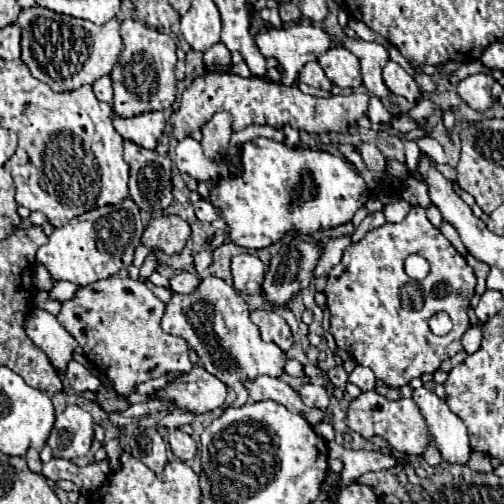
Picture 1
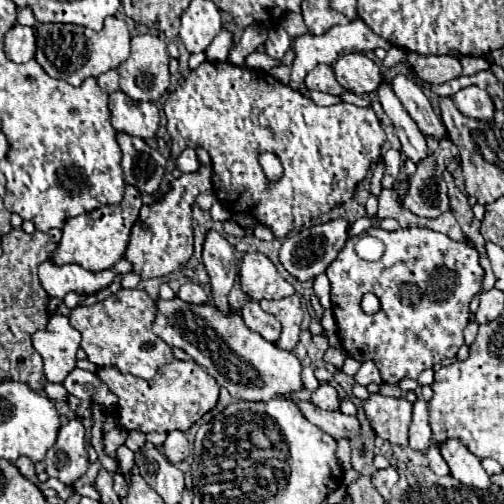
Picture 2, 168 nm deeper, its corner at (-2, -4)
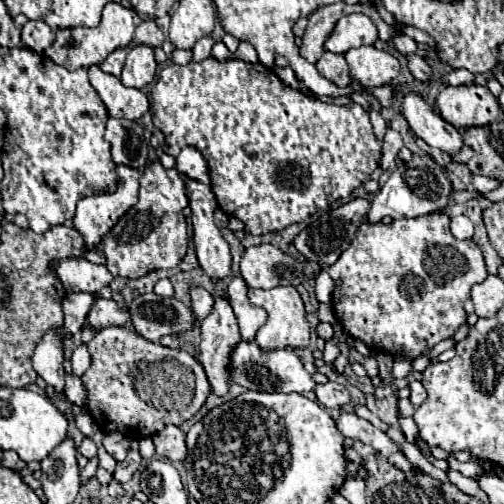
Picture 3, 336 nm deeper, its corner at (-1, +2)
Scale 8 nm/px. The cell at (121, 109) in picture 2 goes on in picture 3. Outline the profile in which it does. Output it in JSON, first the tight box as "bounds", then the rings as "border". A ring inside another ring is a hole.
{"bounds":[88,66,150,120],"border":[[[90,66],[88,70],[90,70],[90,82],[100,94],[112,118],[140,120],[150,110],[150,102],[144,92],[124,86],[120,78],[102,72],[98,66]]]}

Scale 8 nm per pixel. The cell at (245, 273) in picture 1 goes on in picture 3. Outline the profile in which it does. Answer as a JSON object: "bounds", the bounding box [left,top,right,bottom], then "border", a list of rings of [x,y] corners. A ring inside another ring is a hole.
{"bounds":[240,244,320,290],"border":[[[260,244],[252,246],[244,252],[240,262],[242,278],[246,280],[248,288],[262,288],[272,290],[276,286],[298,286],[306,280],[306,268],[308,278],[316,276],[320,272],[320,266],[314,262],[300,264],[292,256],[280,252],[272,244]]]}

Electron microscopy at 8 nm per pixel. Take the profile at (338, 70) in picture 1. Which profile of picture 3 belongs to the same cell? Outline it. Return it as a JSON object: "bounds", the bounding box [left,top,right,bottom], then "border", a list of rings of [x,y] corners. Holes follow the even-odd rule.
{"bounds":[344,46,400,88],"border":[[[374,46],[352,48],[344,54],[344,58],[346,58],[352,80],[366,88],[384,86],[392,78],[396,78],[400,72],[398,58]]]}

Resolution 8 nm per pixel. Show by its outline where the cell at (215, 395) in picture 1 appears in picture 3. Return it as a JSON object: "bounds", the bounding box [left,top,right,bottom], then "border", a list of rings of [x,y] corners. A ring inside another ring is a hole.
{"bounds":[82,328,210,438],"border":[[[106,328],[100,330],[92,342],[88,344],[88,352],[92,356],[90,368],[82,374],[82,382],[88,390],[86,410],[98,422],[102,432],[120,432],[128,438],[144,438],[152,436],[154,430],[164,428],[166,424],[180,426],[188,418],[192,418],[206,402],[210,394],[210,382],[202,364],[184,350],[166,348],[162,344],[154,344],[130,332],[126,328]]]}

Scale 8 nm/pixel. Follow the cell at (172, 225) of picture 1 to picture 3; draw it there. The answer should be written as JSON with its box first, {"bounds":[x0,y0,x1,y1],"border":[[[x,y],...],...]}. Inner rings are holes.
{"bounds":[100,162,188,278],"border":[[[160,162],[150,164],[140,178],[140,202],[132,206],[118,220],[118,224],[108,232],[108,236],[104,236],[100,244],[100,252],[104,252],[108,260],[106,268],[114,276],[122,276],[122,278],[142,278],[152,270],[176,268],[186,256],[186,248],[188,248],[188,230],[186,230],[188,224],[186,224],[186,216],[182,214],[186,206],[188,206],[188,194],[186,194],[186,182],[182,182],[182,174],[176,174],[174,168],[172,170],[162,168]]]}

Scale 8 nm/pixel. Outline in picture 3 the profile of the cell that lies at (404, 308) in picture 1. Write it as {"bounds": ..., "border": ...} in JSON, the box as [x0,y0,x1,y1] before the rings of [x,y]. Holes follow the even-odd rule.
{"bounds":[328,214,488,362],"border":[[[426,214],[412,220],[394,220],[388,226],[382,222],[370,224],[366,220],[360,224],[354,242],[350,242],[340,258],[328,268],[328,274],[336,282],[332,292],[332,308],[336,320],[348,336],[362,340],[370,352],[400,352],[410,362],[430,352],[438,342],[454,338],[454,332],[466,324],[468,318],[464,302],[470,298],[470,288],[478,282],[484,282],[488,272],[476,242],[456,240],[450,234],[448,224],[450,218],[446,214]]]}

